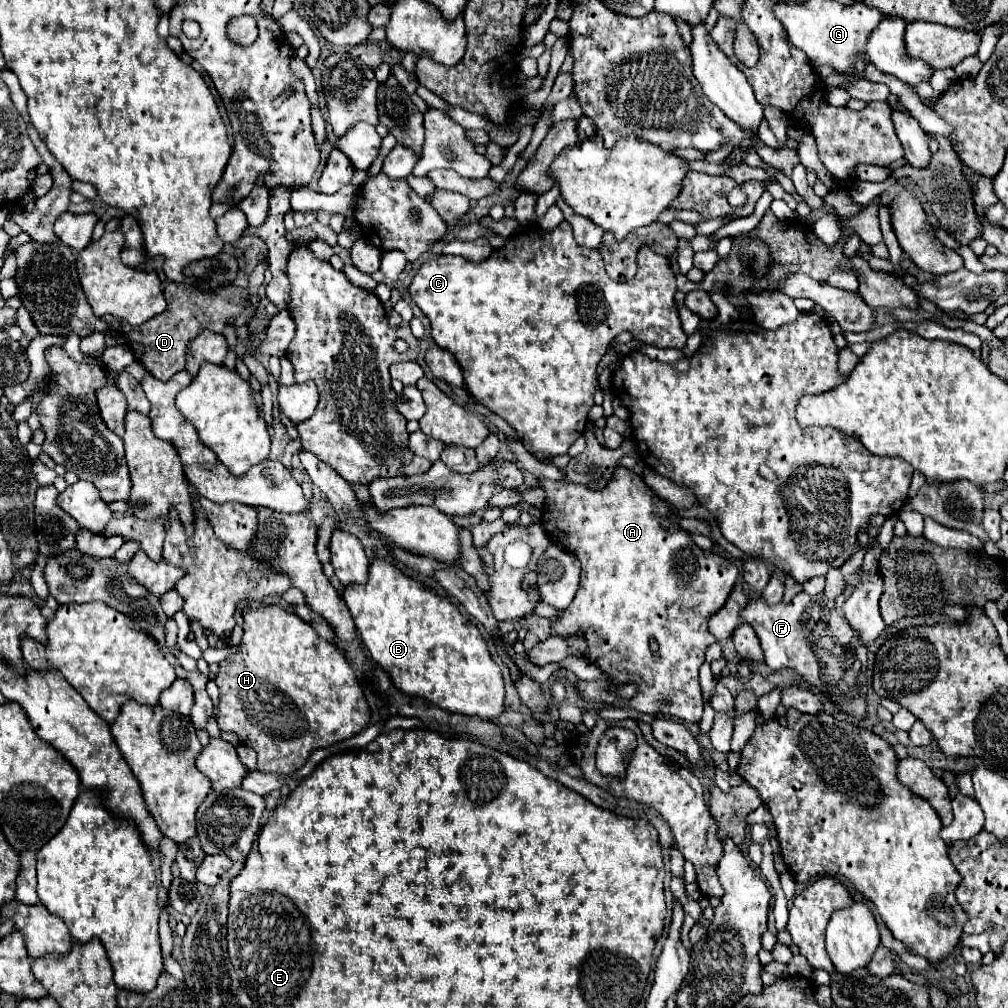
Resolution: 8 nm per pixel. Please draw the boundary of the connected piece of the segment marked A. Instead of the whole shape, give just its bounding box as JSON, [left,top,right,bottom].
[540,466,738,722]

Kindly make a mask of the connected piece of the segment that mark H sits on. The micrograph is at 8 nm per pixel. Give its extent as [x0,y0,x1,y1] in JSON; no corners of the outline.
[214,604,370,774]

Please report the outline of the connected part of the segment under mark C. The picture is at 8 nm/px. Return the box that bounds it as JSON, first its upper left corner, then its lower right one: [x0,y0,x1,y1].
[408,222,686,460]

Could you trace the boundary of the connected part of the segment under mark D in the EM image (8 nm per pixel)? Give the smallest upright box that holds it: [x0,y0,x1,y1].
[100,284,250,382]

